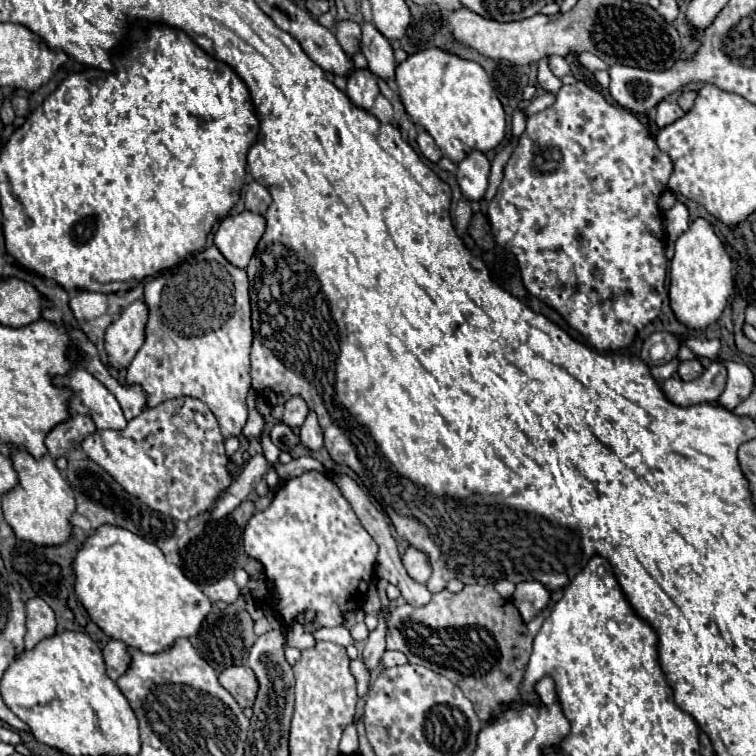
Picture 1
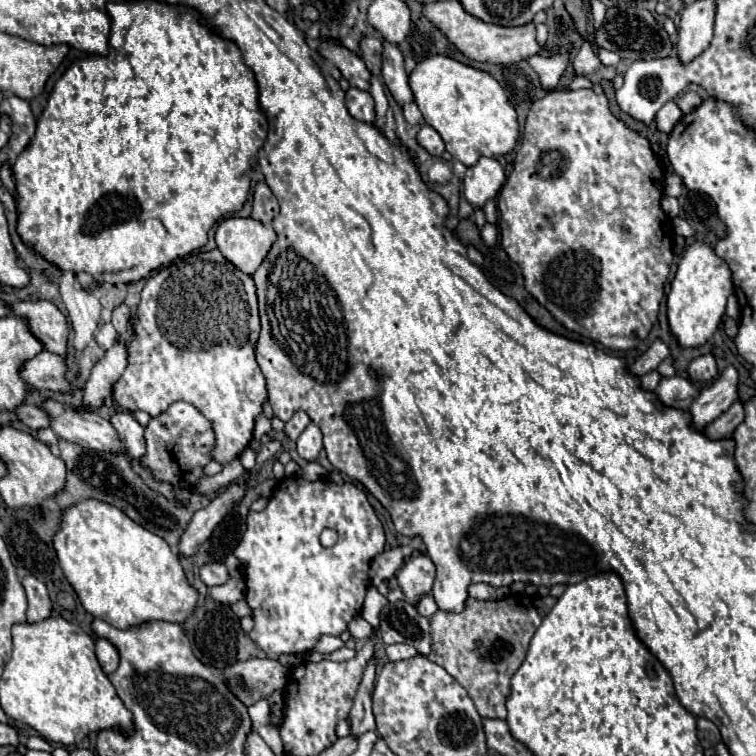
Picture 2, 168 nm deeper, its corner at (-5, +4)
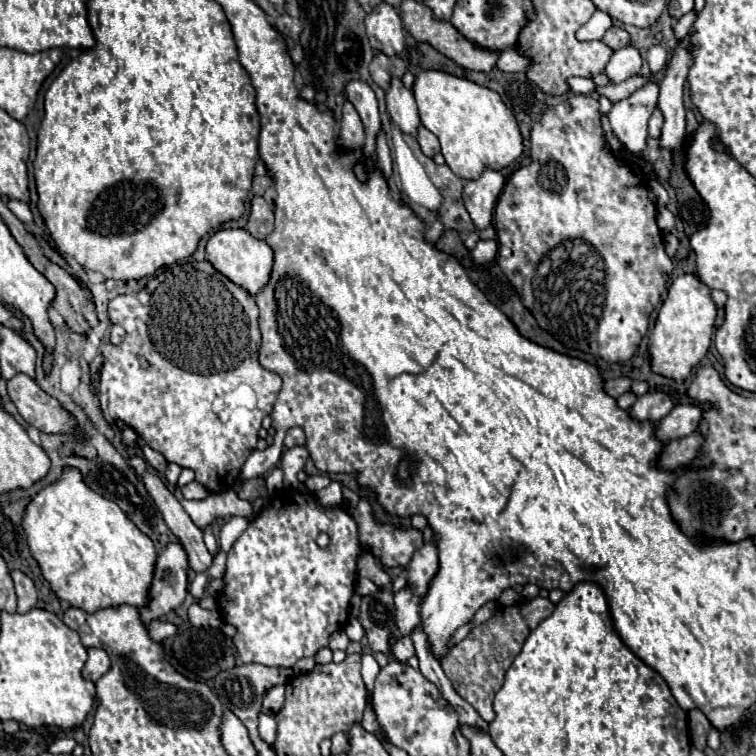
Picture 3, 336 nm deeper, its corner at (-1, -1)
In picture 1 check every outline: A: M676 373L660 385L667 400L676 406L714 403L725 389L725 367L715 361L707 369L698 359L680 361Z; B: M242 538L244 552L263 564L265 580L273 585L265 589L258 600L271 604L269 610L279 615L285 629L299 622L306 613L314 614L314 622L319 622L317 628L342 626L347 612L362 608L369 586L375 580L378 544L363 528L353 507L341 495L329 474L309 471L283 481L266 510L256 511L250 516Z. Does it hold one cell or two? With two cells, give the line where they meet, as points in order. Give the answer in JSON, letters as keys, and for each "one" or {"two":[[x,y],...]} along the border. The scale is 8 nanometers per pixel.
{"A":{"two":[[704,369],[699,375],[690,380],[685,381],[677,376]]},"B":"one"}

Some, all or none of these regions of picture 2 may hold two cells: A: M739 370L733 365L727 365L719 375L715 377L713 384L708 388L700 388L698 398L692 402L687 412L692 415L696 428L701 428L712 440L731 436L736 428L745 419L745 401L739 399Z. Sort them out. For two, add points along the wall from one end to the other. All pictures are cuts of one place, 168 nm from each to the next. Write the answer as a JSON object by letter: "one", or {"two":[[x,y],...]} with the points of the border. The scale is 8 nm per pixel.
{"A":{"two":[[739,399],[734,401],[714,421],[702,428]]}}

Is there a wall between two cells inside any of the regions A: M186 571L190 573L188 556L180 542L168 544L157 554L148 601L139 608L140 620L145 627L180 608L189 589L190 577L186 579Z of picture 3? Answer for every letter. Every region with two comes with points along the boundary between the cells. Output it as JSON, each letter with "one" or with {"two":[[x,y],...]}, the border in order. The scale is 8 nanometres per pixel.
{"A":"one"}

